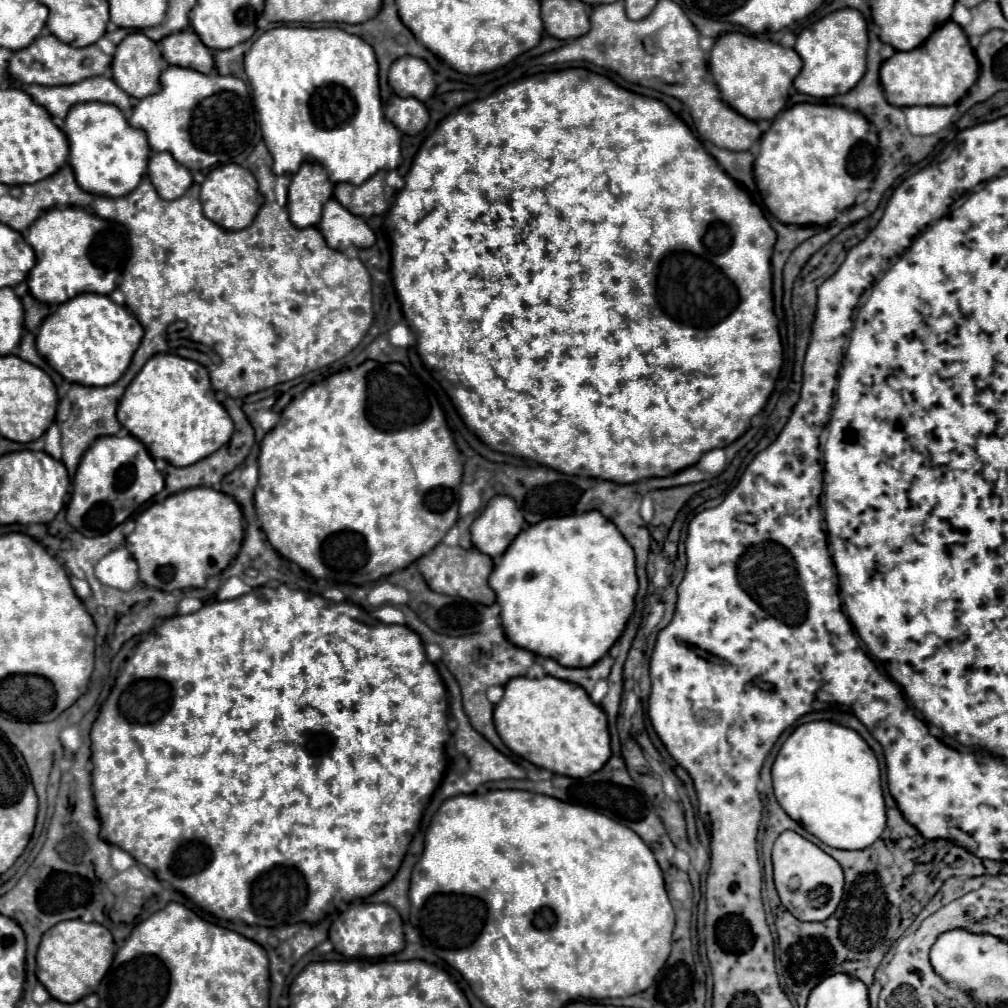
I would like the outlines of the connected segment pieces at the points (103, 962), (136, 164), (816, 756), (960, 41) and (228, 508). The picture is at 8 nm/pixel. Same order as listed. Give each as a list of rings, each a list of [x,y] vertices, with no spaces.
[[[60,921],[48,933],[44,933],[36,961],[38,961],[38,981],[48,989],[48,993],[62,1003],[76,1003],[82,997],[96,991],[98,983],[106,975],[114,957],[114,941],[106,927],[95,922]]]
[[[92,101],[92,105],[74,105],[64,119],[62,131],[68,137],[68,161],[74,169],[76,183],[86,193],[124,197],[138,187],[148,167],[150,147],[144,133],[140,133],[140,129],[132,129],[116,105],[100,105],[98,101]]]
[[[832,721],[796,727],[776,755],[772,783],[780,807],[808,833],[834,849],[864,849],[886,827],[878,759],[854,729]]]
[[[946,21],[928,41],[912,51],[896,51],[882,63],[880,81],[886,91],[888,103],[896,107],[912,105],[954,105],[966,95],[970,85],[978,79],[978,61],[964,35],[962,27]]]
[[[194,487],[142,511],[136,517],[134,531],[126,537],[126,547],[140,567],[140,579],[148,587],[170,593],[186,587],[206,587],[208,579],[222,573],[236,557],[242,535],[242,509],[236,499],[210,487]]]

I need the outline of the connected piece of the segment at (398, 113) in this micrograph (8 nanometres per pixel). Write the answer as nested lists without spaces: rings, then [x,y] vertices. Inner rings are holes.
[[[394,95],[385,105],[384,115],[406,135],[420,133],[428,123],[426,107],[418,99],[412,99],[412,97],[402,99]]]

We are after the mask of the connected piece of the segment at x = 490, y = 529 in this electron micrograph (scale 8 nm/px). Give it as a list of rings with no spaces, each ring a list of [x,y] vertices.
[[[498,495],[488,503],[488,507],[480,513],[480,517],[474,519],[470,527],[472,543],[478,551],[490,557],[498,557],[520,533],[522,523],[524,517],[516,507],[514,499]]]

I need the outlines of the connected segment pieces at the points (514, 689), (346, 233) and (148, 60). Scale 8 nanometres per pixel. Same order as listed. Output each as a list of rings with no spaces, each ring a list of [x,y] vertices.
[[[514,677],[504,685],[502,701],[494,707],[494,725],[504,745],[536,767],[566,777],[588,777],[610,757],[606,713],[574,683],[542,677]]]
[[[330,199],[324,205],[318,229],[328,241],[328,247],[336,251],[346,251],[348,247],[366,249],[376,243],[374,231],[366,225],[366,221],[348,213],[348,209],[344,209],[336,199]]]
[[[144,33],[126,35],[116,47],[112,59],[112,73],[116,85],[130,97],[142,99],[160,89],[158,77],[162,73],[164,59],[154,41]]]

